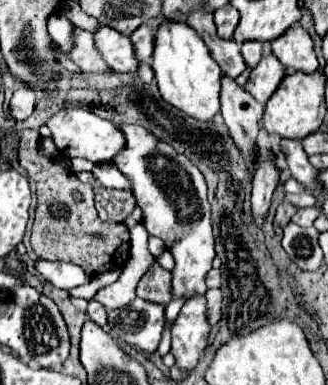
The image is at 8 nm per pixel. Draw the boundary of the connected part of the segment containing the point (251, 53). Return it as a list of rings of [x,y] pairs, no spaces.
[[[244,42],[242,44],[242,56],[250,68],[254,68],[262,58],[262,44],[260,42]]]

